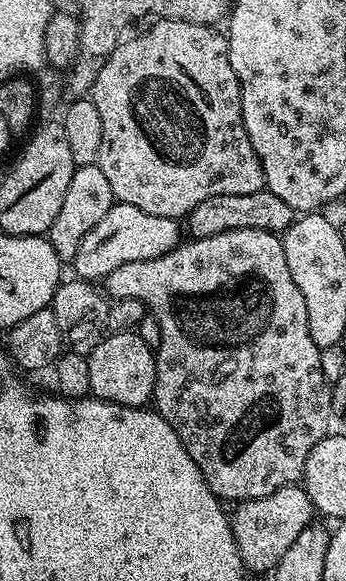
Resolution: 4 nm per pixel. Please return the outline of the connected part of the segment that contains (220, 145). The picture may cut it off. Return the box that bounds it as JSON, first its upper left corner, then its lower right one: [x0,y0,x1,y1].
[92,22,263,219]

